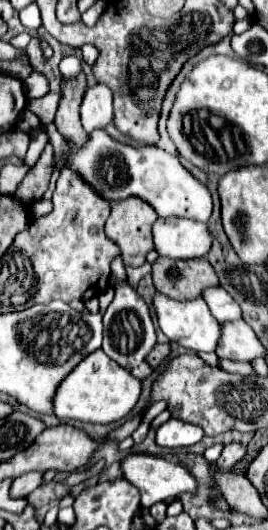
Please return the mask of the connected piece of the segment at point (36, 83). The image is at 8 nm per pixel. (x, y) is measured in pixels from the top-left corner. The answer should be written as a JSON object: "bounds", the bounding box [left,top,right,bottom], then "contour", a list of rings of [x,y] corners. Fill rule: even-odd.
{"bounds":[25,71,49,99],"contour":[[[33,71],[25,81],[25,91],[27,91],[27,97],[29,99],[35,99],[35,97],[43,97],[49,93],[49,79],[43,75],[43,73],[37,73]]]}

